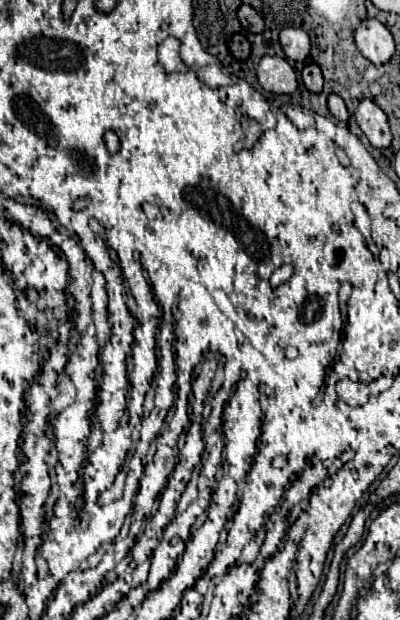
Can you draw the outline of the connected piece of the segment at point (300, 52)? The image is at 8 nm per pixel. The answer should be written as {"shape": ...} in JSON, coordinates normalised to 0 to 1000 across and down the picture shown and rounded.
{"shape":[[[718,44],[703,50],[698,66],[703,66],[703,76],[708,76],[718,95],[763,98],[763,92],[773,89],[773,56],[758,47]]]}

